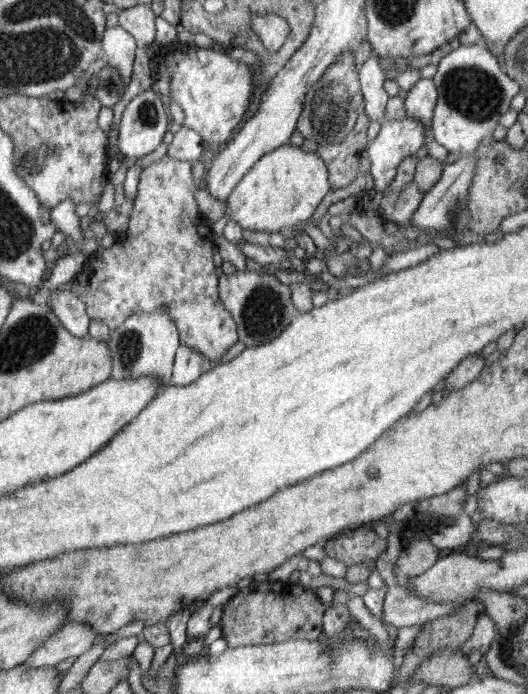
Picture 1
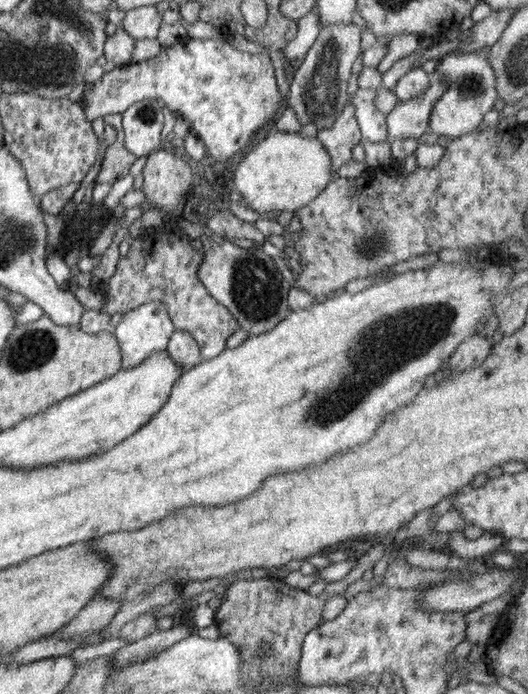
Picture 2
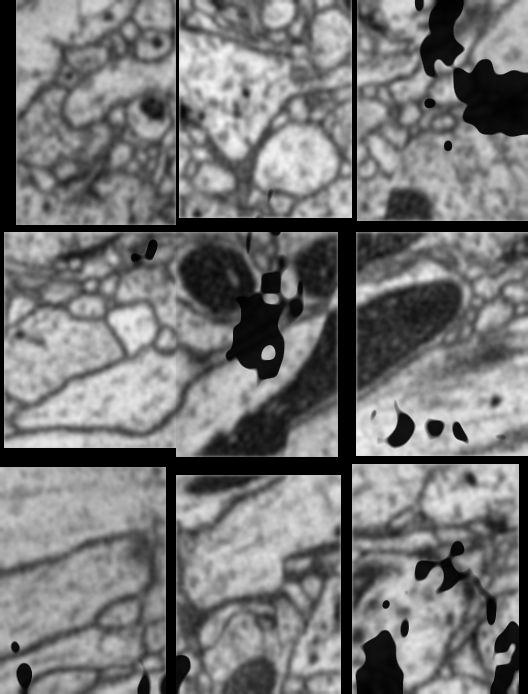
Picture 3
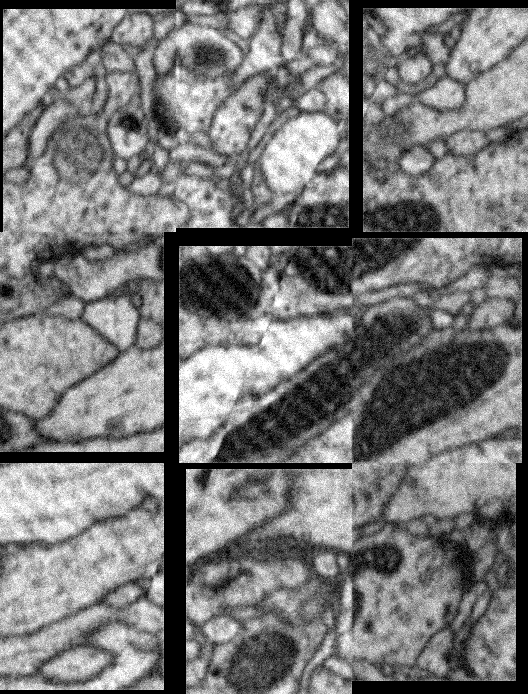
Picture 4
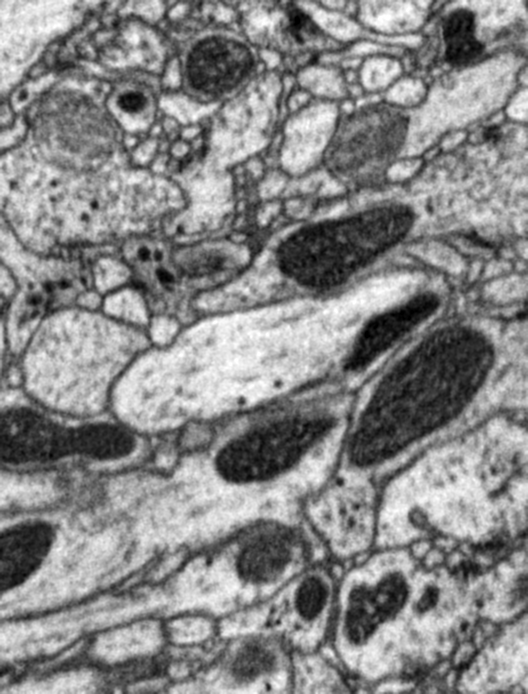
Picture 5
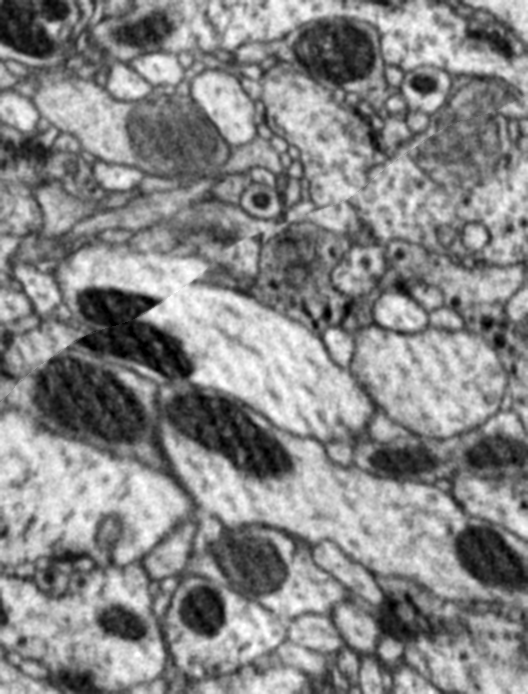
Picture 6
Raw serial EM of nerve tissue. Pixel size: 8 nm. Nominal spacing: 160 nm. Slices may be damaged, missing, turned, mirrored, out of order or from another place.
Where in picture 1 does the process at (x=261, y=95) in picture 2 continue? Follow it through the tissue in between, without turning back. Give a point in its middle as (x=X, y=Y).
(x=214, y=91)

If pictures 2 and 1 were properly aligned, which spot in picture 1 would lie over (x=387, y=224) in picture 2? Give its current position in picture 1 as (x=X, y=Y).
(x=390, y=224)

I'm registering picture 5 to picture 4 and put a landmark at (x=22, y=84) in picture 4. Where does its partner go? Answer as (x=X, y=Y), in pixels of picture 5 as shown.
(x=16, y=62)

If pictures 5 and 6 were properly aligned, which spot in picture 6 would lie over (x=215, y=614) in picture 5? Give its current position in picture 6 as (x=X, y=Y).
(x=310, y=621)

